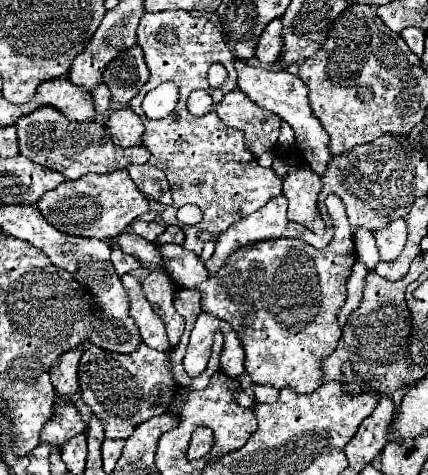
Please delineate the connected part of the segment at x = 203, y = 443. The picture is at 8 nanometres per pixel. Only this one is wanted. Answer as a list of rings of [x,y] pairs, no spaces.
[[[197,427],[191,435],[185,457],[187,459],[201,459],[211,451],[213,444],[213,431],[209,427]]]

